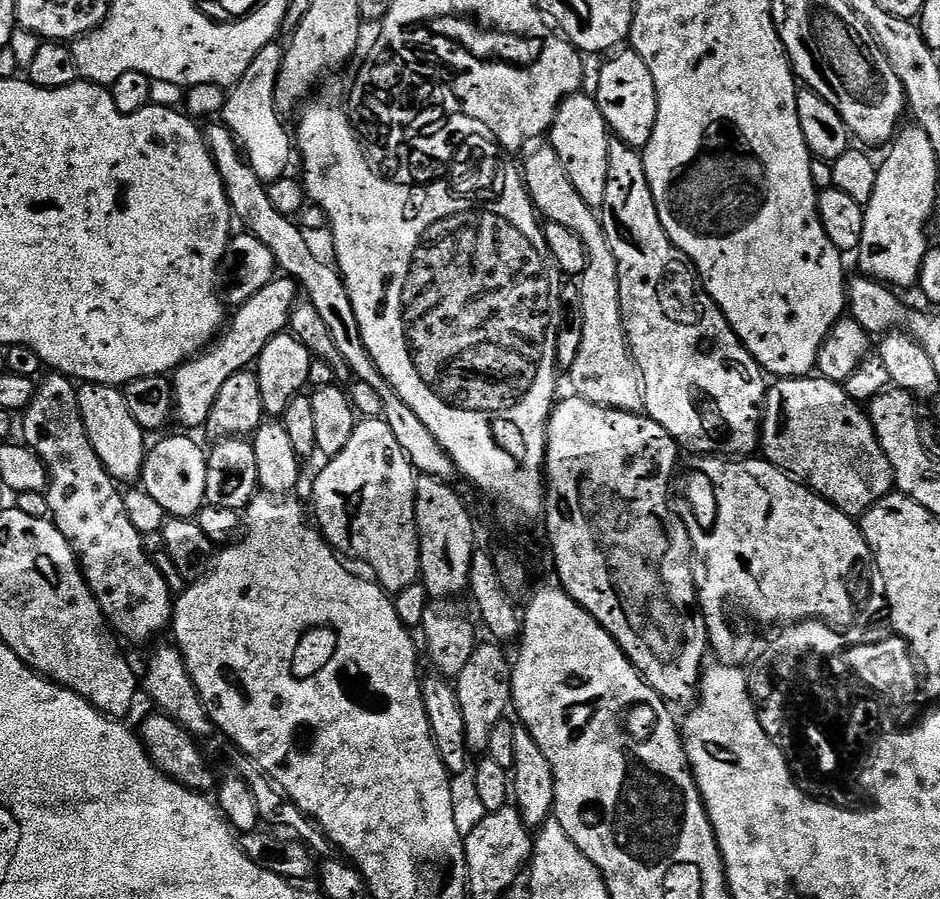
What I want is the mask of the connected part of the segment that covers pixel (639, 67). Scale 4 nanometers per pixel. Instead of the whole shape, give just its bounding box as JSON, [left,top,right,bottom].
[594,50,659,150]

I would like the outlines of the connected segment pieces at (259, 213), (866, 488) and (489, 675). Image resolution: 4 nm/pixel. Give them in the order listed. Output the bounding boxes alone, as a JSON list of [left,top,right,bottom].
[[203,122,457,482],[760,375,893,518],[454,642,513,753]]

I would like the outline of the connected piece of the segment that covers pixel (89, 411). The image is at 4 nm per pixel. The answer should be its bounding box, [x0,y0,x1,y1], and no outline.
[76,382,149,482]

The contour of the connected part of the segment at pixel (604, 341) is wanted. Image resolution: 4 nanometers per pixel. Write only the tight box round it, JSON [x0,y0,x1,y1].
[522,142,644,412]

